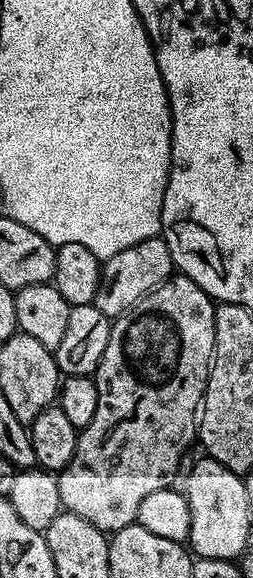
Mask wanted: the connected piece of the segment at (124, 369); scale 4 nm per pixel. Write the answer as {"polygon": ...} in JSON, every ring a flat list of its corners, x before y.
{"polygon":[[181,274,171,275,169,280,165,280,160,287,152,289,143,300,136,302,122,316,117,317,111,323,108,347,104,349,104,354,98,363,98,369,94,371,94,381,96,382,96,414,92,414,92,422,81,429,78,433,76,450,72,462,57,473,58,485,60,486,60,502,65,511,76,514,84,518,84,522,92,522,96,530,113,534,124,526,135,523,138,518,140,502,148,498,148,494,156,494,156,490,167,487,173,481,175,474,183,467,182,455,190,448,190,443,195,443,198,431,198,417,200,415,200,405,202,396,206,393,206,379,210,373,210,362,214,358,214,310,215,301,210,299,196,282,192,282,187,276]]}

